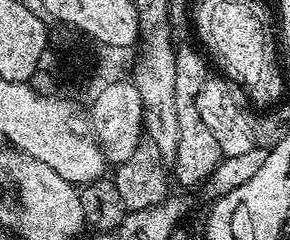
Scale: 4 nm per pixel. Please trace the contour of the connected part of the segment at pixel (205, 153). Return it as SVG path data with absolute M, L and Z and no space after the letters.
M178 46L175 50L175 100L176 119L179 121L179 141L171 160L171 175L176 182L178 179L183 186L197 189L219 166L223 156L219 149L219 141L215 141L215 137L211 134L211 129L207 129L203 117L199 117L199 109L195 109L195 97L207 77L207 70L205 71L207 59L196 46L193 47Z

